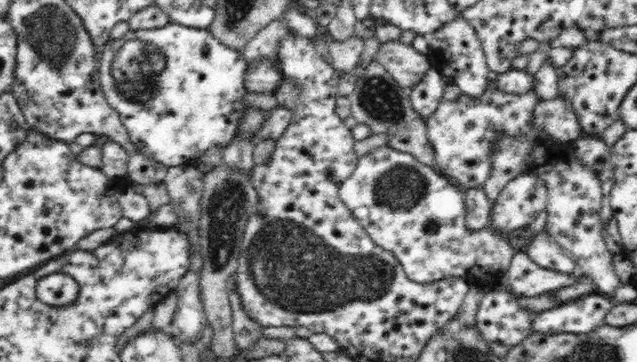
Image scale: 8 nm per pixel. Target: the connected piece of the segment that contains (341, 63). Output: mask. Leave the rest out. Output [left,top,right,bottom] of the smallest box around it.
[328,35,365,76]

